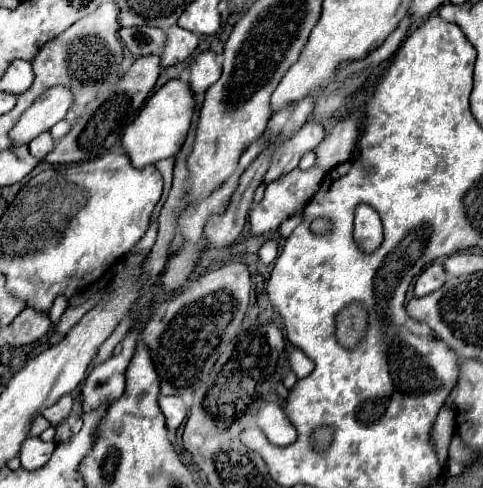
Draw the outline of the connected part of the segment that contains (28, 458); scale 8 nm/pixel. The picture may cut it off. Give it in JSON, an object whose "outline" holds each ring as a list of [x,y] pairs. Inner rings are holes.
{"outline":[[[26,438],[20,448],[22,468],[26,468],[26,470],[42,468],[50,460],[54,448],[56,448],[54,442],[44,442],[40,438]]]}

